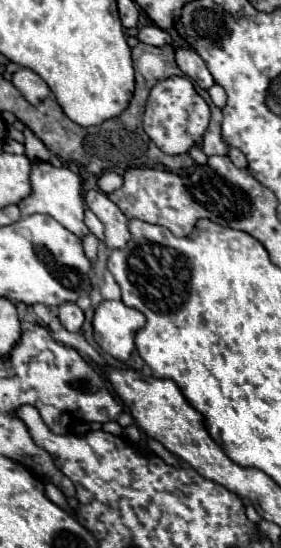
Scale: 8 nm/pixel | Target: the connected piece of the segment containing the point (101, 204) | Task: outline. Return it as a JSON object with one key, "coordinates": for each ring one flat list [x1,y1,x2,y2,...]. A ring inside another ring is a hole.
{"coordinates":[[89,190,85,194,87,206,93,210,93,214,103,222,105,226,105,244,109,248,125,248,125,244,131,238,131,232,127,228,127,216,113,204,105,192]]}

